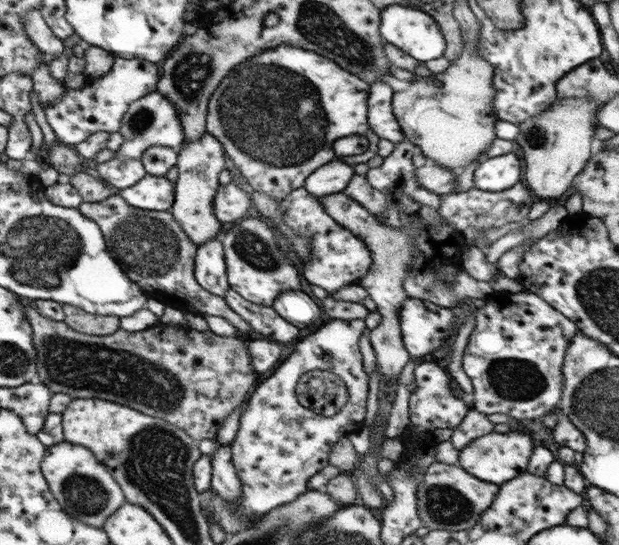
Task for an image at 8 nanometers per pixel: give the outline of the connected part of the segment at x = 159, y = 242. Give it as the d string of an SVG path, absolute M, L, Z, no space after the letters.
M118 194L106 197L100 202L83 202L78 210L86 218L90 218L92 222L98 224L98 228L100 228L106 242L106 249L112 255L112 258L122 266L122 270L130 278L130 281L142 289L148 299L154 298L154 300L165 304L166 307L172 307L184 313L221 316L244 336L251 330L248 322L239 314L236 314L221 296L212 294L198 284L195 278L197 246L194 246L194 242L191 242L188 235L182 231L170 211L157 212L134 208L134 206L129 206Z

